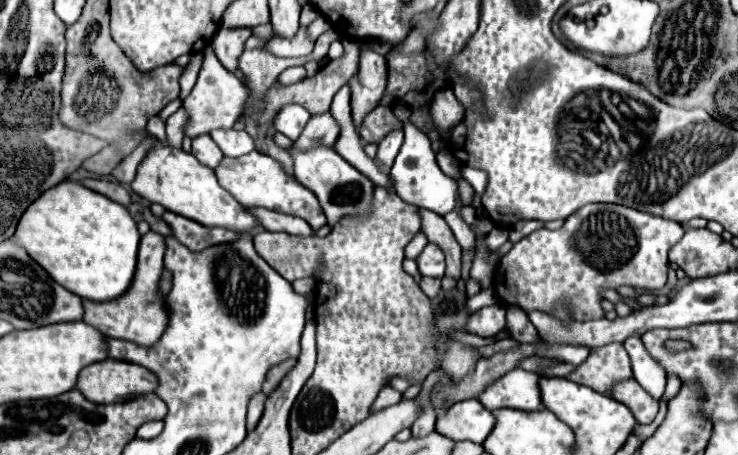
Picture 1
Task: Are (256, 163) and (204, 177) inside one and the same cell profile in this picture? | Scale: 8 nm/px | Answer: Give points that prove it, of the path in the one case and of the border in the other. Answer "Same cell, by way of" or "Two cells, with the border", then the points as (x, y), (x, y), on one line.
Two cells, with the border (214, 170), (220, 185), (226, 191), (229, 191), (244, 207), (250, 210)

